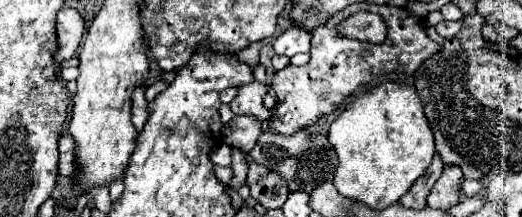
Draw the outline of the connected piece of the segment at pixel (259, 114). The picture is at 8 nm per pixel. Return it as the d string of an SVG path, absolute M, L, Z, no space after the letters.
M254 80L250 84L242 84L238 86L238 94L230 102L230 108L234 110L234 114L252 114L260 120L268 120L272 112L266 110L262 104L266 94L268 94L268 86L264 82Z

